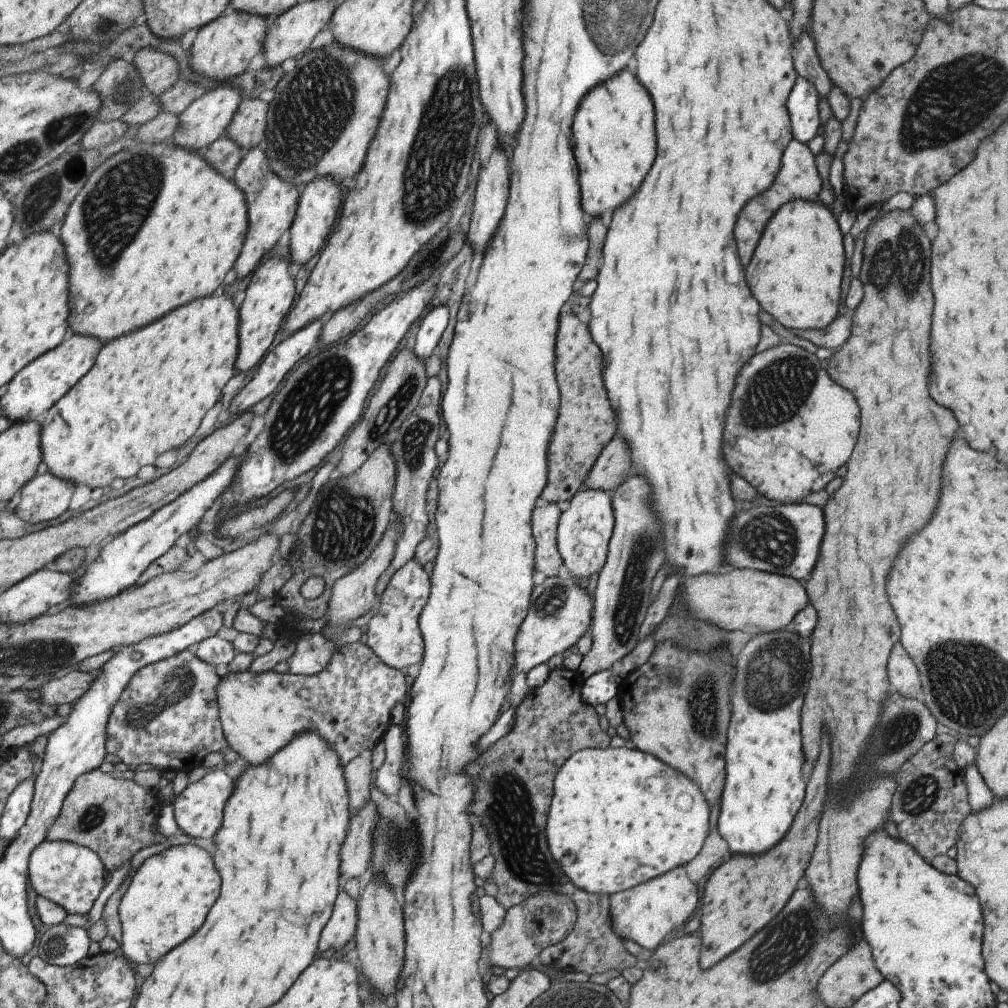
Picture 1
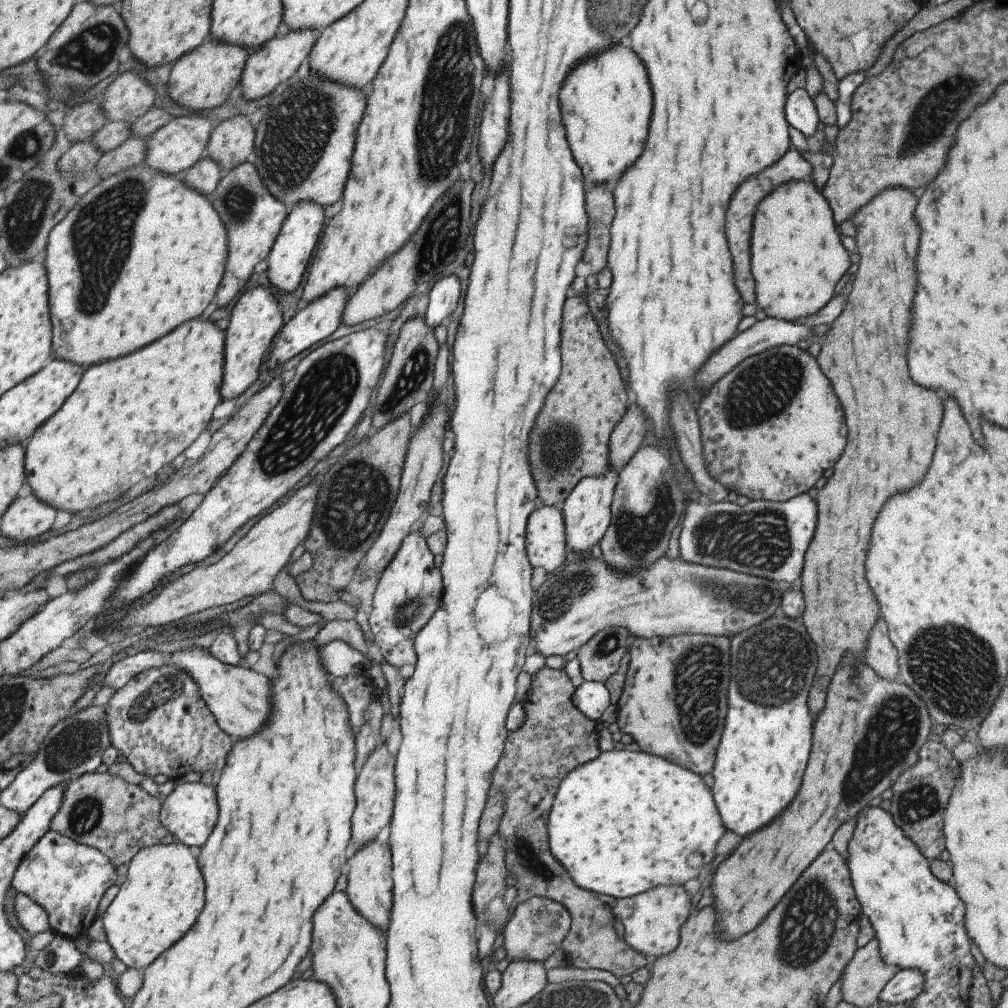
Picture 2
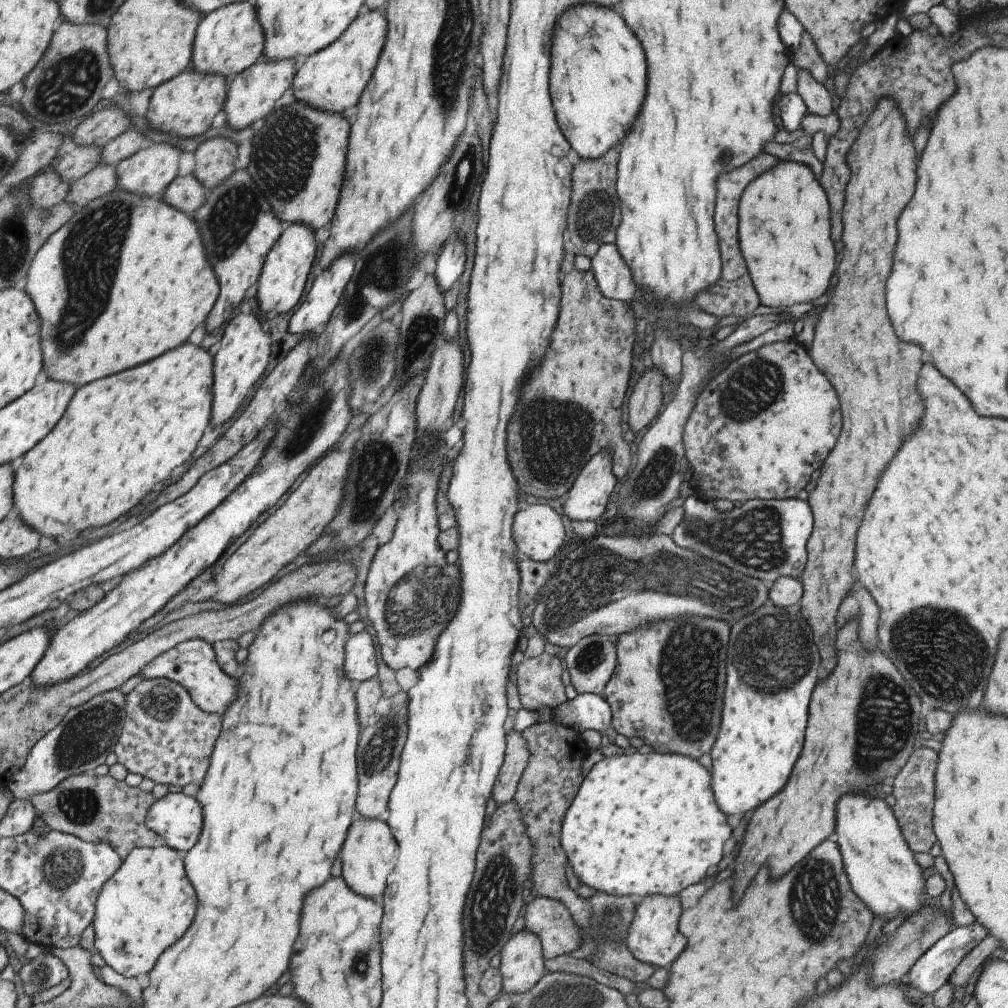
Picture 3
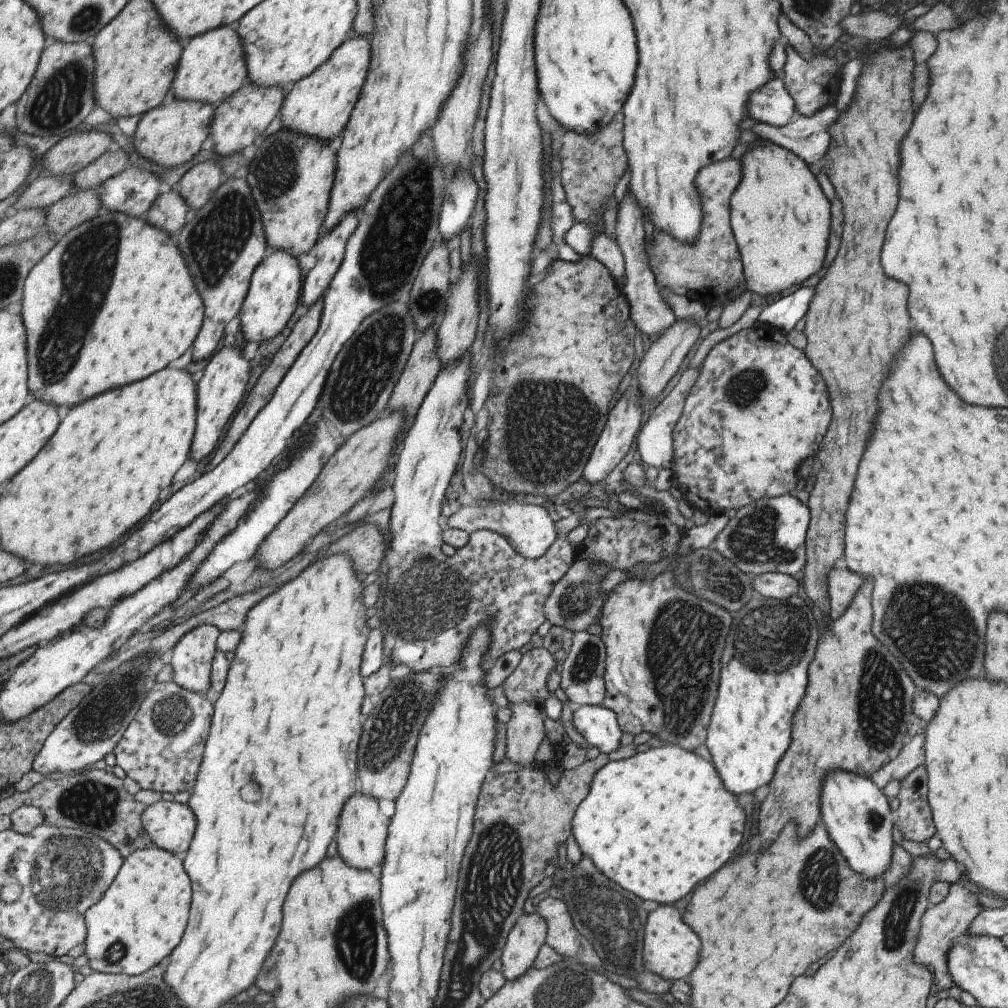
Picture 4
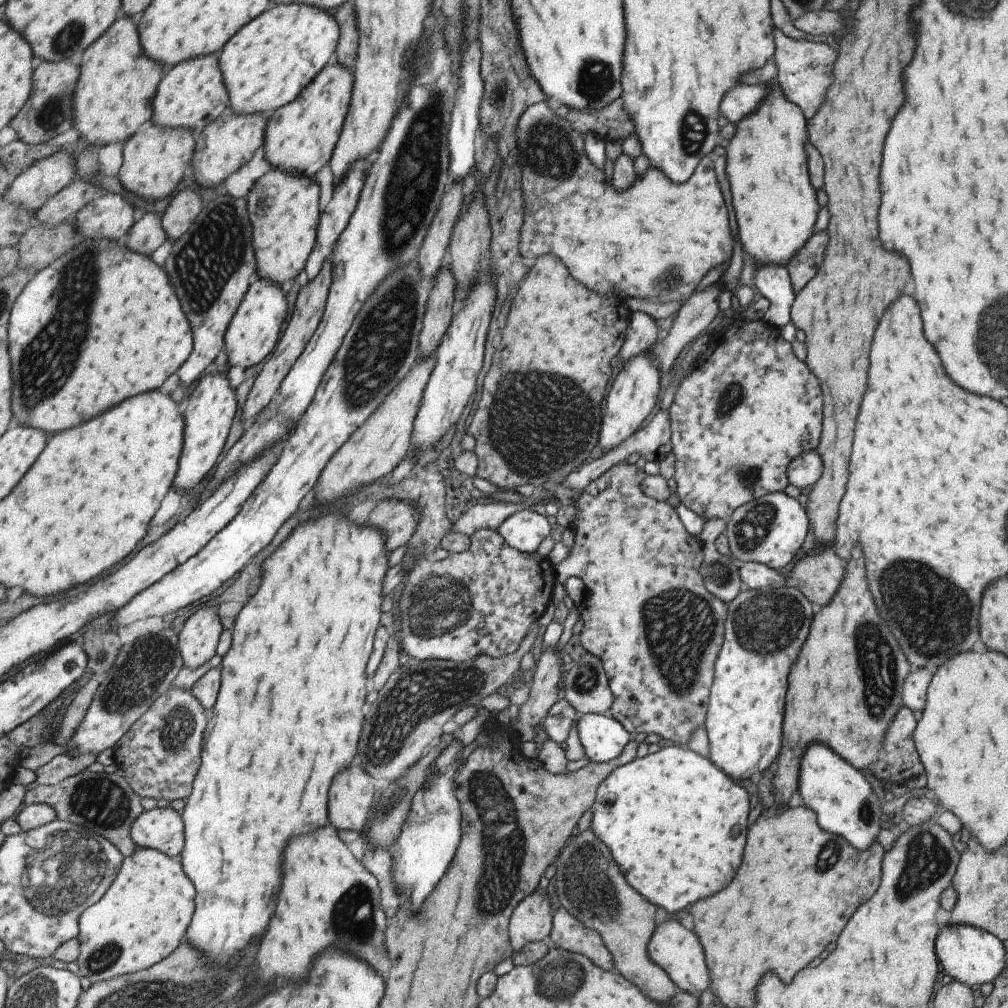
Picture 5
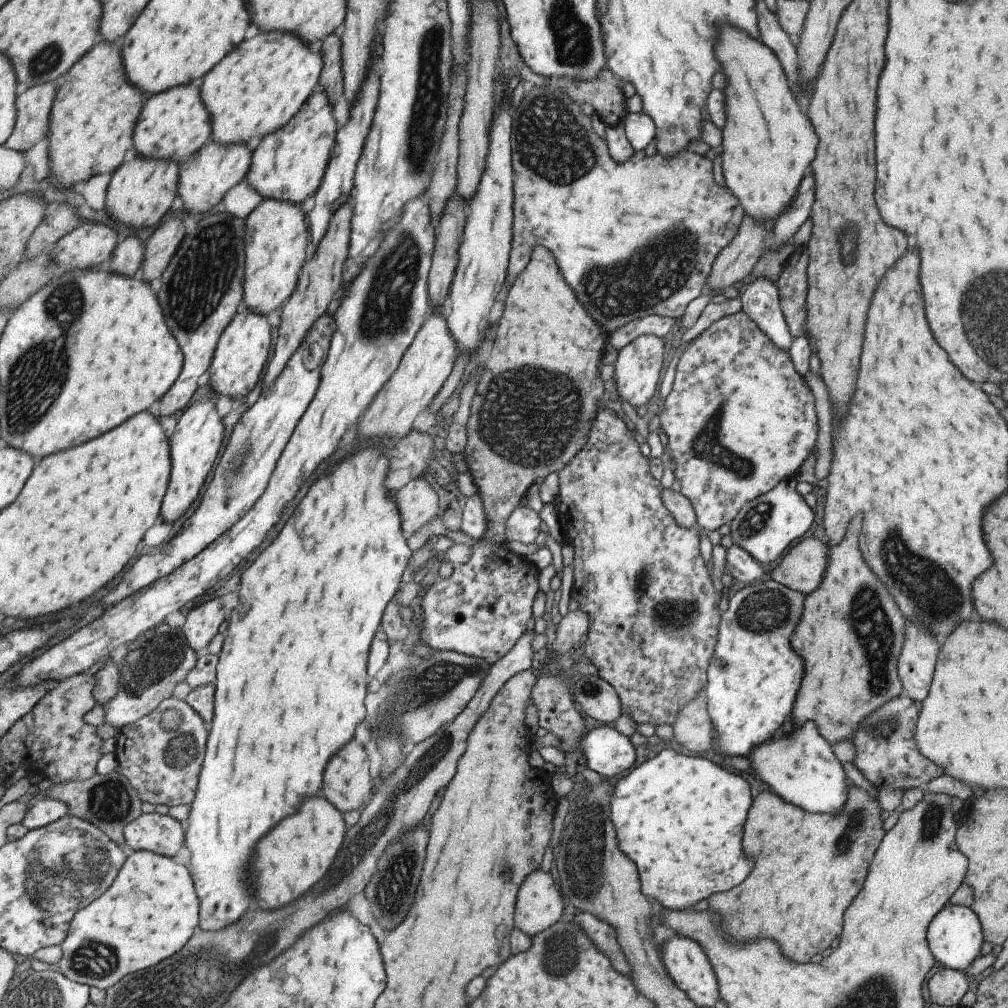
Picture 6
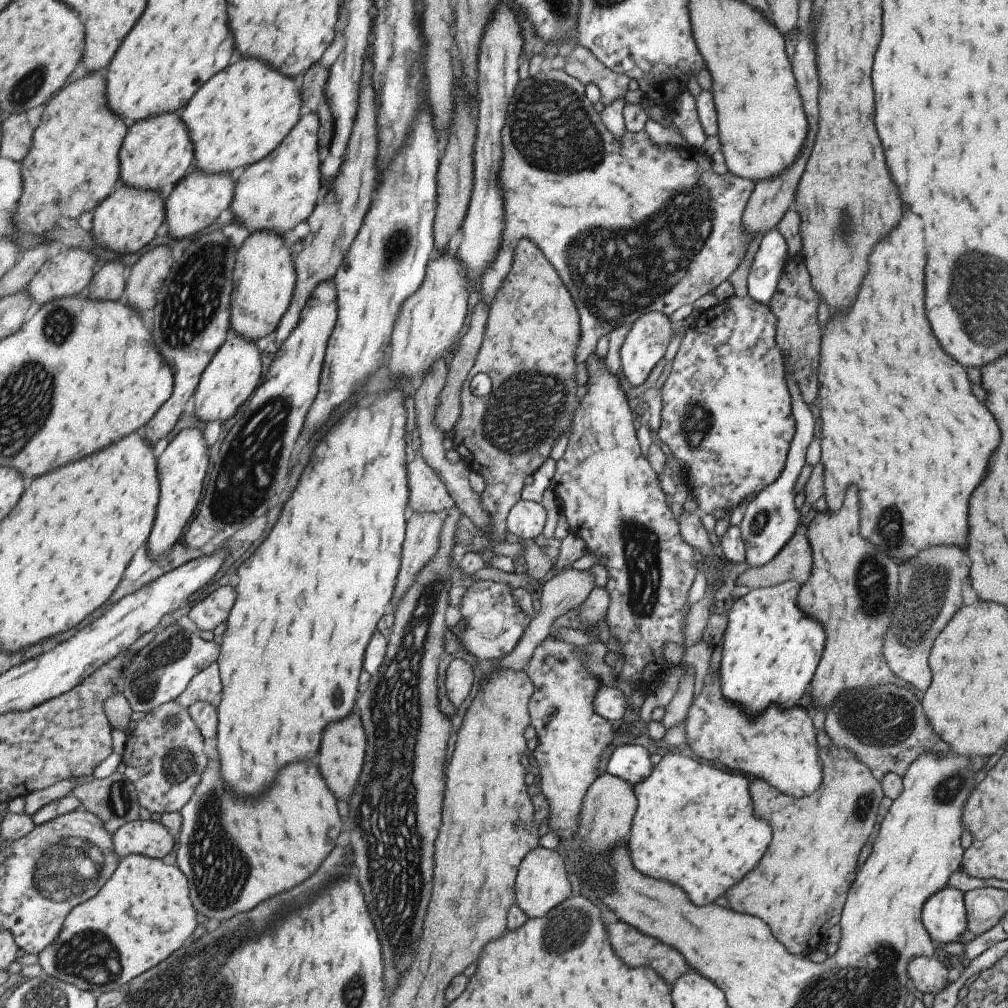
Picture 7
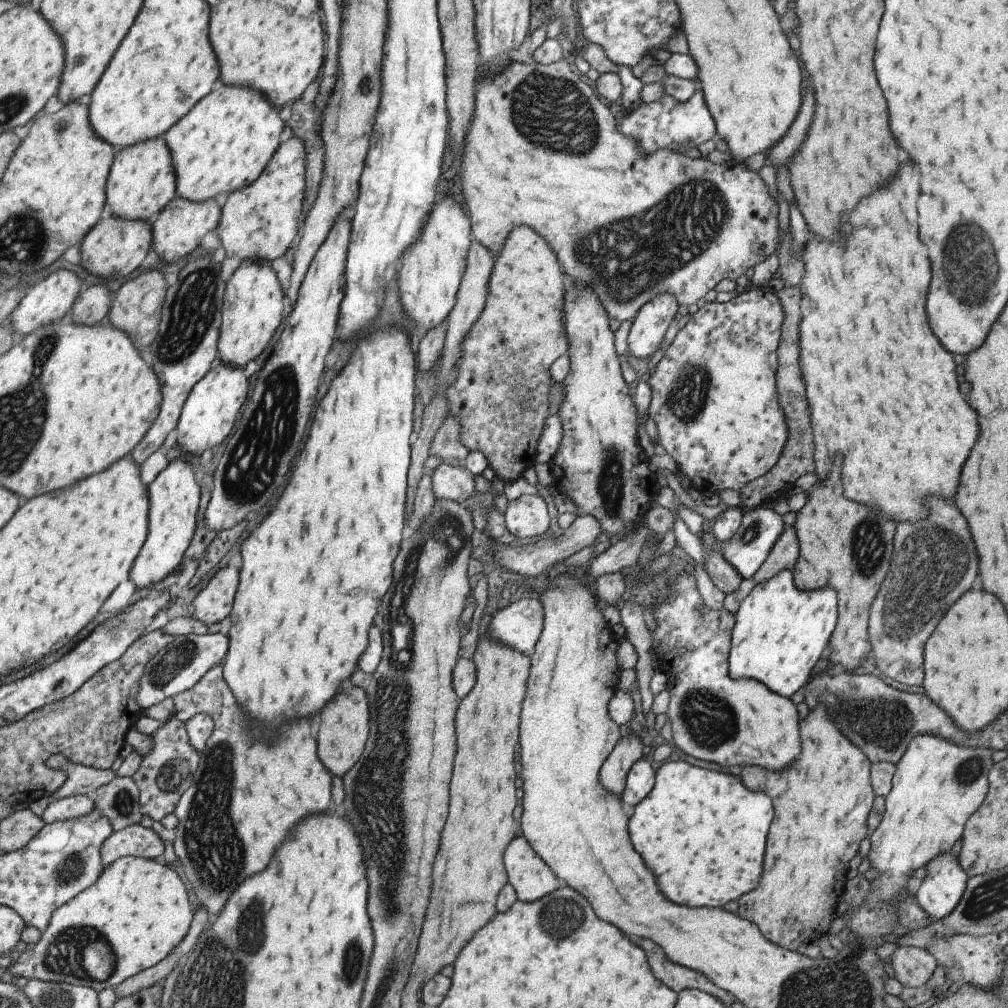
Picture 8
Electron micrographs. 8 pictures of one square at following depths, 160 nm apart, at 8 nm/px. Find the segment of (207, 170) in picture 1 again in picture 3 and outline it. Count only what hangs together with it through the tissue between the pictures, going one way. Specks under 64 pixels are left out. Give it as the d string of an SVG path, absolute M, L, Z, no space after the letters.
M117 188L107 196L91 201L83 210L77 211L71 217L71 220L68 220L63 228L53 233L53 236L48 238L47 244L41 250L38 250L28 274L26 291L34 300L42 320L43 356L45 356L43 358L43 374L51 380L61 380L63 383L69 382L69 384L75 384L75 386L85 386L85 384L89 384L97 378L105 378L105 376L119 374L123 370L141 366L141 364L153 360L153 358L165 354L167 350L173 350L173 348L187 343L187 340L191 338L191 334L203 322L206 322L211 311L214 310L221 288L218 276L211 262L209 262L206 248L201 240L202 234L199 234L199 225L195 217L190 217L179 209L169 206L164 198L142 197L126 193Z

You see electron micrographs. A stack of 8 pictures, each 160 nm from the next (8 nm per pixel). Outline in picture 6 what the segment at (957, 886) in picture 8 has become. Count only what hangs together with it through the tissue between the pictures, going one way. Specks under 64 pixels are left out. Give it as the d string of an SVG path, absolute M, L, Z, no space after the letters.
M945 903L927 925L926 941L934 959L941 962L943 967L965 974L969 963L979 957L979 946L983 942L977 915L969 907Z

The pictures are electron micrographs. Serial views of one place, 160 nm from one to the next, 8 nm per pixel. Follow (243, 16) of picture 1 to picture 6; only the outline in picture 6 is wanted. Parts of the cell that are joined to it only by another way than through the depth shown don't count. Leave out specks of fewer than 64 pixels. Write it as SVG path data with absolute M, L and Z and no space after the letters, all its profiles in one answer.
M132 156L112 174L106 198L106 212L116 222L131 230L155 228L161 224L165 214L173 210L178 195L181 165L177 161L158 161Z

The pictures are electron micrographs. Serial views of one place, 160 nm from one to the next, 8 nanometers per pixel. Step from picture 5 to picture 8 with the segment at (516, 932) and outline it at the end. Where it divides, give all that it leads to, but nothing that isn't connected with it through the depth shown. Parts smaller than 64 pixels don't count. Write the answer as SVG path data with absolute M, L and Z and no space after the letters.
M515 836L515 840L507 844L503 866L516 898L525 903L548 895L561 884L523 836Z

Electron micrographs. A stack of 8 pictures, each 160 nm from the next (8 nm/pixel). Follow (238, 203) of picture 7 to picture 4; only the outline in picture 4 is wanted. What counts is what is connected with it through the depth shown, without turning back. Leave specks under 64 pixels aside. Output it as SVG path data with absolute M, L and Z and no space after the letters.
M353 36L347 42L339 46L338 51L327 60L326 64L321 64L313 74L305 76L299 83L295 83L294 87L286 96L286 102L283 104L282 117L283 127L291 132L299 132L299 134L307 134L311 138L319 138L325 142L333 142L341 132L346 131L347 124L350 123L351 114L353 114L353 106L359 100L359 94L367 82L367 72L371 66L371 44L367 42L365 36Z

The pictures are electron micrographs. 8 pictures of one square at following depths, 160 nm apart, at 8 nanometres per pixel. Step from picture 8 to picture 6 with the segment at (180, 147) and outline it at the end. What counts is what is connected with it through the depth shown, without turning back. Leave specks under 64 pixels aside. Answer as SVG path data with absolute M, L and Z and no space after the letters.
M268 30L267 33L259 32L252 39L244 40L200 81L202 99L209 106L213 120L211 140L222 145L246 145L251 140L263 140L267 135L281 130L294 119L315 92L324 64L325 57L322 56L320 45L306 45L293 33Z

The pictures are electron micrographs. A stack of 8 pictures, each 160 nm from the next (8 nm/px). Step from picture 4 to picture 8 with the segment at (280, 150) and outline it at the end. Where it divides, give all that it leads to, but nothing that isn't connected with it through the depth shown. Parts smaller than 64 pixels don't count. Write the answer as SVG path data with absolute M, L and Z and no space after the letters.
M251 259L243 261L235 270L226 286L224 313L222 318L221 340L218 346L218 359L229 366L243 369L249 362L257 360L265 347L275 338L275 332L286 323L285 296L277 272L269 261Z

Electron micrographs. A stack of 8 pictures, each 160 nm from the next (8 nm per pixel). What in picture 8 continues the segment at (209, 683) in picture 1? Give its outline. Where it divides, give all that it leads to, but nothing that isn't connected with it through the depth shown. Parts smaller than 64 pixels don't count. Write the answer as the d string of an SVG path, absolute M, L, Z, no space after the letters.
M173 716L167 723L151 734L155 739L154 749L143 757L141 766L133 775L140 788L142 813L153 820L163 820L175 814L178 802L194 783L194 776L200 765L201 754L191 744L186 723Z

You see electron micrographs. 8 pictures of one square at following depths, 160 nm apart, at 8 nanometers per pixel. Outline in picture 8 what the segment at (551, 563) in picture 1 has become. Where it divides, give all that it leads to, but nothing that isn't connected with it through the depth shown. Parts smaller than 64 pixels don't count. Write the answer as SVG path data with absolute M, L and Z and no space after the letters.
M519 495L508 500L503 522L514 541L543 534L549 526L545 501L539 495Z

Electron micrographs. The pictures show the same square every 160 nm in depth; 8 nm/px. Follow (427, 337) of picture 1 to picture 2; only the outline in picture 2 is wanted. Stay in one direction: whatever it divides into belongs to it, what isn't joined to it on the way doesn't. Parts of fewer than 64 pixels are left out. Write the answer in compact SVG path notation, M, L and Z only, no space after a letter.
M453 274L443 275L429 291L426 321L433 327L450 316L459 300L459 280Z

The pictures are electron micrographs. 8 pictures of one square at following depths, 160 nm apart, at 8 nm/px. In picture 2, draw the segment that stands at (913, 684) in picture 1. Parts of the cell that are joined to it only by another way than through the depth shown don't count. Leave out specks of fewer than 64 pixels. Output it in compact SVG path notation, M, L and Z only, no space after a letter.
M881 618L873 624L867 636L863 658L865 664L869 664L869 668L883 680L893 680L897 676L897 652L887 638L885 622Z

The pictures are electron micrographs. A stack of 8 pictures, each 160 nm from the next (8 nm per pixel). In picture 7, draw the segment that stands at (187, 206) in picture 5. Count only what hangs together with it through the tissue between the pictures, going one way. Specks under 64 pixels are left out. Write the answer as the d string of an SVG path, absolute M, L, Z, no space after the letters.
M164 246L145 253L129 271L124 292L126 302L140 313L153 310L175 263L171 250Z

